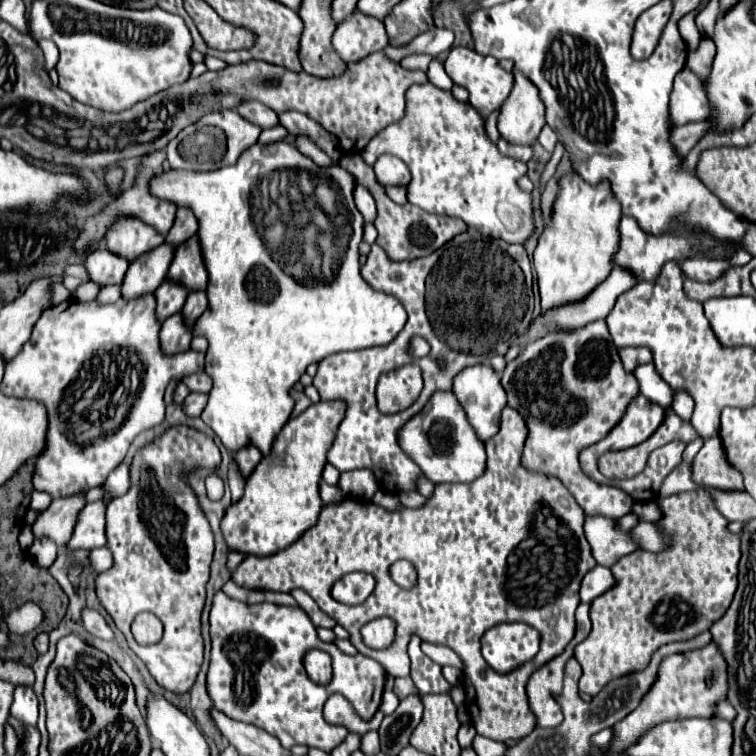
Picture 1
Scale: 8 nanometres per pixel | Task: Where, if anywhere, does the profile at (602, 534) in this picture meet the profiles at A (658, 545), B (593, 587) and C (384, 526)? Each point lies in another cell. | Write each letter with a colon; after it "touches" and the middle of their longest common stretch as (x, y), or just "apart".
A: touches (633, 539)
B: touches (604, 565)
C: touches (588, 541)

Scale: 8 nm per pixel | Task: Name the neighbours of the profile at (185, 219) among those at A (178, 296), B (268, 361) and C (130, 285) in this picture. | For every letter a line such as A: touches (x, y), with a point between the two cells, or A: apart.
A: apart
B: touches (194, 216)
C: touches (170, 245)

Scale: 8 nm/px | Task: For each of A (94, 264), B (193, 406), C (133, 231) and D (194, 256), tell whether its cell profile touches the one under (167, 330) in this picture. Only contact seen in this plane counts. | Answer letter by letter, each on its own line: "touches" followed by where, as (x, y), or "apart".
A: apart
B: apart
C: apart
D: apart

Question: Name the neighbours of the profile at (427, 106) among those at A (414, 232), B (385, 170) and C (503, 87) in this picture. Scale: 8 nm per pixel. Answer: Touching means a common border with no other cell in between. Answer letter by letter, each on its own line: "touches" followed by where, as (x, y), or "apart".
A: touches (438, 214)
B: touches (401, 159)
C: touches (477, 111)

